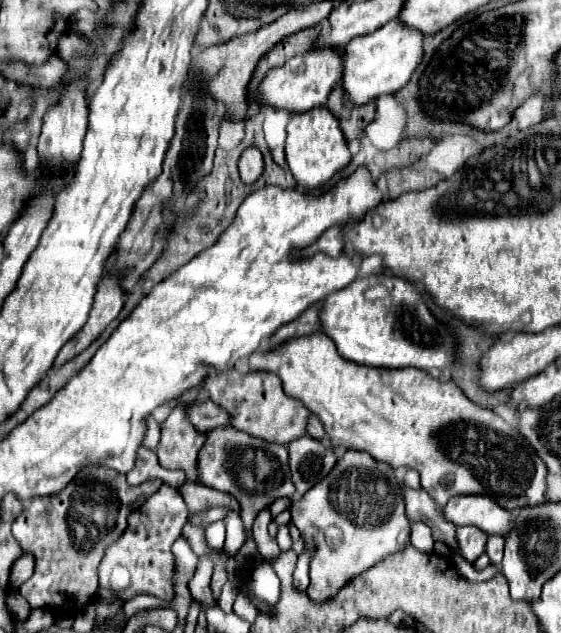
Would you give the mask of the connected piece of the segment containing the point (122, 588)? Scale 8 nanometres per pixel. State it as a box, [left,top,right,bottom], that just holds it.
[99,484,189,600]

